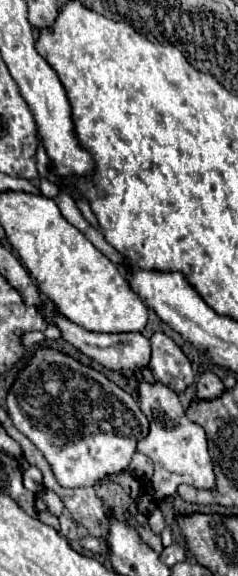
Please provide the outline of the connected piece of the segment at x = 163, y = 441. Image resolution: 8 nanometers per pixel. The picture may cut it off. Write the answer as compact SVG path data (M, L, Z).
M146 384L138 386L138 404L150 420L150 432L144 440L138 442L138 452L154 460L152 476L152 496L166 498L176 494L178 484L190 484L202 490L214 490L214 468L210 466L206 432L196 422L188 420L178 396L164 384Z

